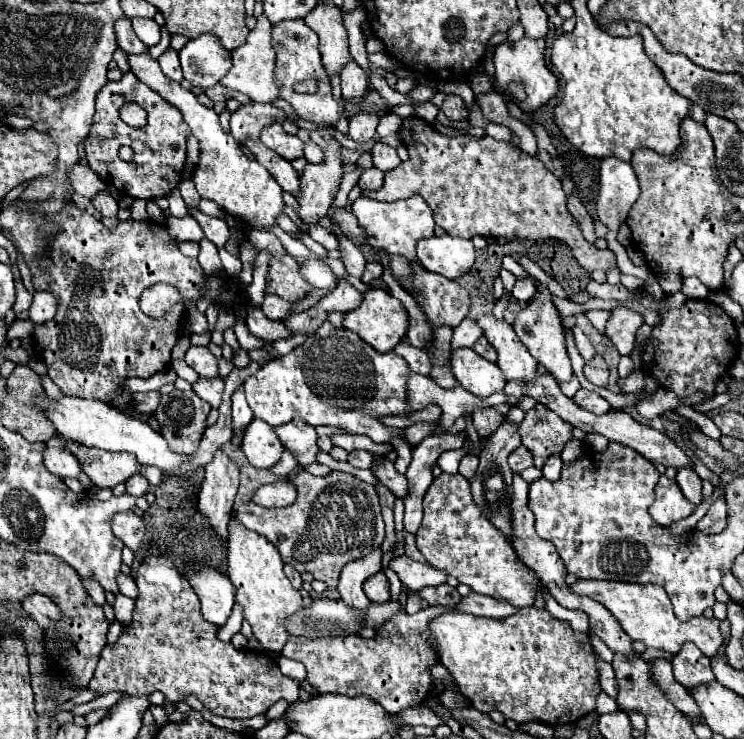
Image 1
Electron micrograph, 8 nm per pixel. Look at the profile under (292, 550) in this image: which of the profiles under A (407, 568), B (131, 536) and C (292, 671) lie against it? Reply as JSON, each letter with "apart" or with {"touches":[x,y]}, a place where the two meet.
{"A":"apart","B":"apart","C":"apart"}

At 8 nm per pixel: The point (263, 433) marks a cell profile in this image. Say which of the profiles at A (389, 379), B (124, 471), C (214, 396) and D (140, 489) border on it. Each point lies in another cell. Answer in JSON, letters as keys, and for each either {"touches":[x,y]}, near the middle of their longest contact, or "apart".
{"A":{"touches":[265,421]},"B":"apart","C":"apart","D":"apart"}

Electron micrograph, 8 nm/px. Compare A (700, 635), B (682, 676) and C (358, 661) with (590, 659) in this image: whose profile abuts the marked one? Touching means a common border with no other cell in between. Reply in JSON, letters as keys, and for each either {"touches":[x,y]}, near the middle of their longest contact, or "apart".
{"A":"apart","B":"apart","C":{"touches":[429,633]}}

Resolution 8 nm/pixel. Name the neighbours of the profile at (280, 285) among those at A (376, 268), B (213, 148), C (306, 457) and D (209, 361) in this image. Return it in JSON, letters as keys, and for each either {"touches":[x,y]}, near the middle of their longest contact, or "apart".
{"A":"apart","B":{"touches":[278,257]},"C":"apart","D":"apart"}

